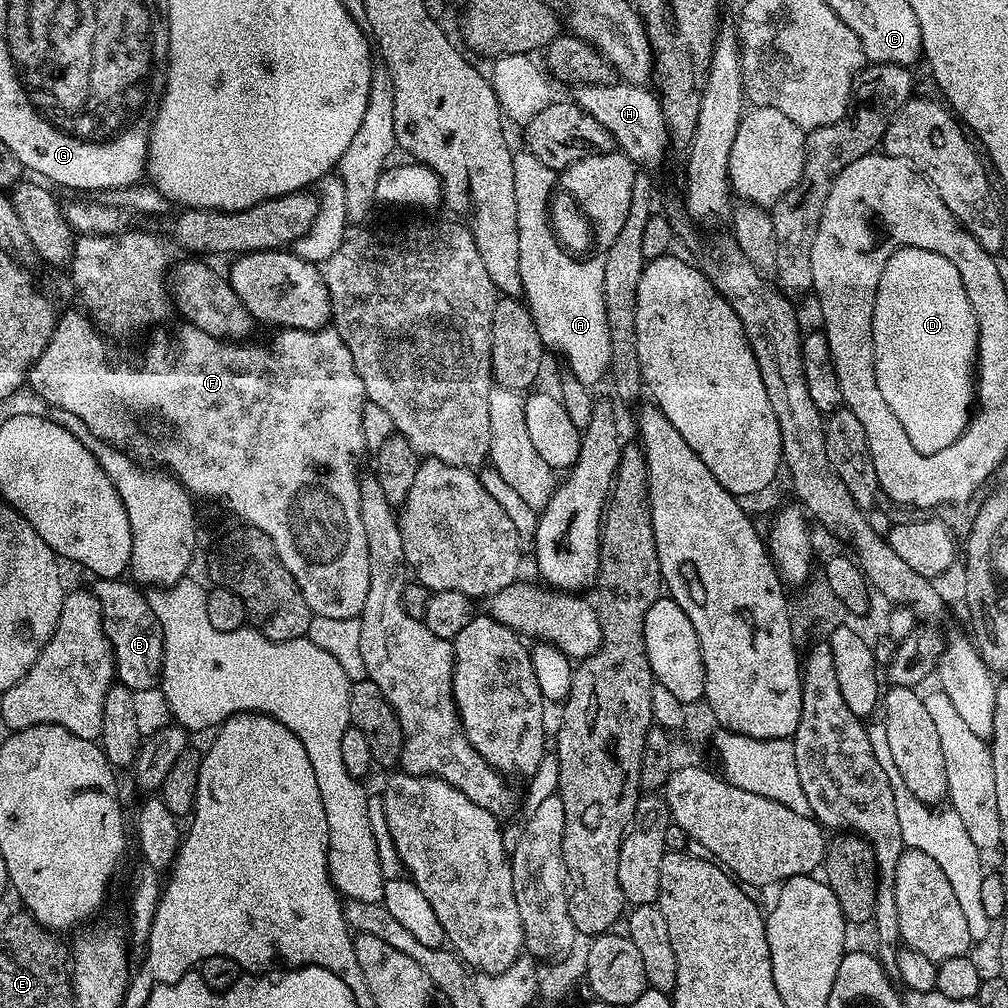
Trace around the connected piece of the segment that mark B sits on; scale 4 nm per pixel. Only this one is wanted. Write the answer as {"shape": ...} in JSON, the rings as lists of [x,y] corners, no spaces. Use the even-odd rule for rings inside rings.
{"shape":[[[124,578],[97,579],[95,583],[90,591],[101,606],[105,638],[109,640],[115,660],[115,679],[133,692],[157,687],[164,661],[164,639],[147,595],[135,583]]]}

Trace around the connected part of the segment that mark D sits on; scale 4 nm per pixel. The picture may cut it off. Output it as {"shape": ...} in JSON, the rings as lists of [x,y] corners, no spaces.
{"shape":[[[902,247],[883,267],[878,288],[908,288],[908,320],[872,320],[878,390],[920,454],[940,453],[962,435],[975,405],[978,328],[958,270],[948,258],[922,247]]]}

